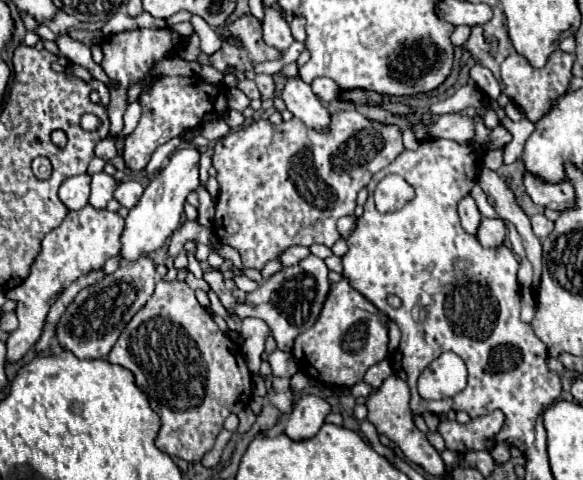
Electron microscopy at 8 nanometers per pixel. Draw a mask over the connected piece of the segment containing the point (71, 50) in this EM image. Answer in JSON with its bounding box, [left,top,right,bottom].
[56,34,112,86]

